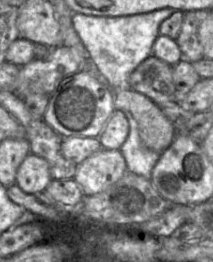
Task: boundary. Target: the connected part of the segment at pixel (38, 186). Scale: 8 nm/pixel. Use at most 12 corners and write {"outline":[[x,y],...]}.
{"outline":[[33,153],[16,173],[29,194],[44,192],[52,180],[48,162]]}

